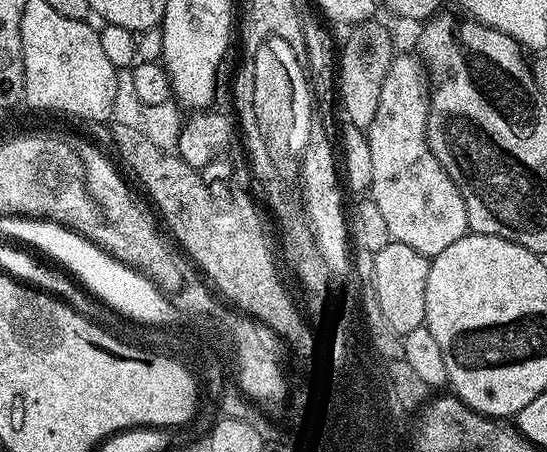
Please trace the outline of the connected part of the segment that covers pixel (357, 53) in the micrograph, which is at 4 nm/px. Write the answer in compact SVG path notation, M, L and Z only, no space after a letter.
M372 20L356 25L339 50L337 94L339 100L341 96L350 124L355 127L352 129L363 132L367 132L374 121L375 110L378 109L379 98L382 96L383 82L395 55L388 30L378 22Z

